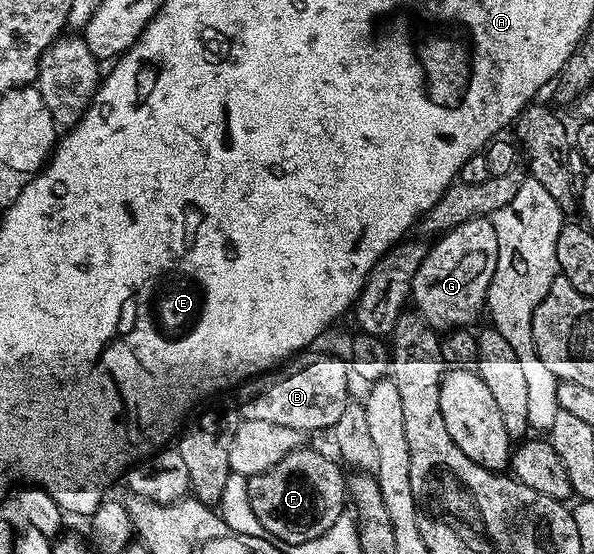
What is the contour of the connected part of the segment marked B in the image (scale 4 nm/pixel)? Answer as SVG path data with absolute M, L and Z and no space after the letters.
M306 352L296 358L294 369L278 367L268 373L250 377L236 390L237 405L244 420L277 423L291 427L304 435L317 433L320 429L332 430L340 415L351 404L349 379L351 369L337 357L324 357L321 353Z

